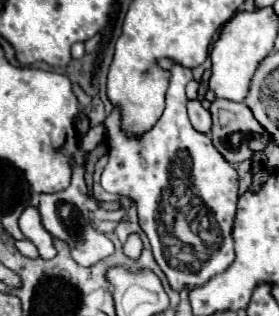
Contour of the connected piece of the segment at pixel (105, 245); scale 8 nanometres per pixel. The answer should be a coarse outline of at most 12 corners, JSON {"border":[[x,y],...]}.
{"border":[[86,152],[72,154],[66,190],[40,194],[44,228],[92,266],[114,252],[86,208]]}

